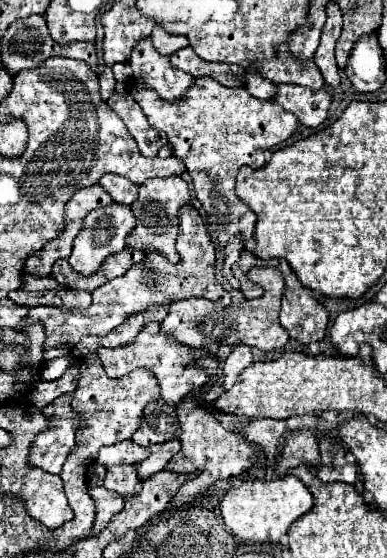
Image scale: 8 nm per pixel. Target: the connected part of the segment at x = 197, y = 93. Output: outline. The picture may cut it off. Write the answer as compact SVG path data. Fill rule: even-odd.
M208 76L198 78L180 104L164 104L152 90L142 88L134 80L128 82L128 88L138 98L150 126L166 132L172 154L184 160L196 198L206 212L210 238L224 246L228 240L242 236L246 248L254 236L256 216L234 192L236 174L242 166L260 168L266 162L268 150L294 134L298 126L296 116L280 108L274 100L258 100L246 88L228 88Z

